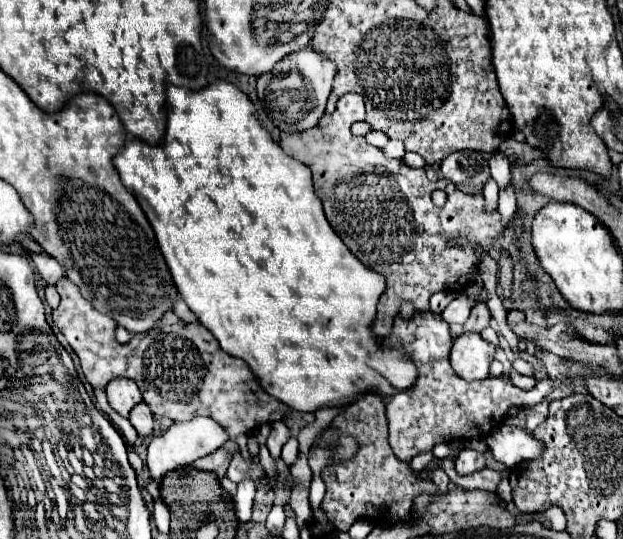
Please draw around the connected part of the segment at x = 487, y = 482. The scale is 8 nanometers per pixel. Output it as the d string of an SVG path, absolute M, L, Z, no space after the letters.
M441 460L443 464L443 470L447 472L447 476L451 478L451 482L455 482L457 486L463 486L463 488L481 488L481 490L489 490L489 492L495 492L497 488L497 482L501 480L501 472L495 472L495 470L481 470L481 472L475 472L475 474L469 474L469 476L459 476L451 464L451 460Z

